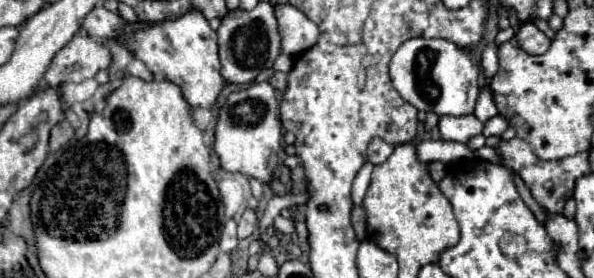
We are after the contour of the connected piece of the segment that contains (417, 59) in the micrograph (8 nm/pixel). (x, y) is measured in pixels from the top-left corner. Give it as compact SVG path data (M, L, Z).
M407 40L391 58L389 74L401 98L413 104L417 110L433 110L437 116L465 116L473 114L475 110L475 102L479 96L477 58L473 56L473 52L461 50L449 40Z

